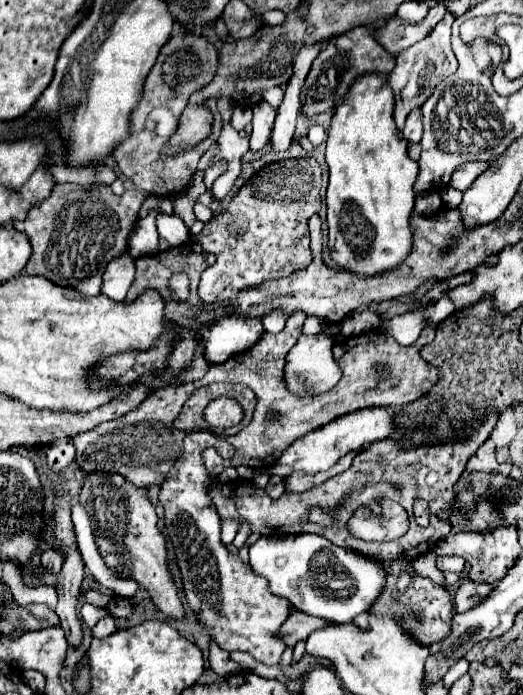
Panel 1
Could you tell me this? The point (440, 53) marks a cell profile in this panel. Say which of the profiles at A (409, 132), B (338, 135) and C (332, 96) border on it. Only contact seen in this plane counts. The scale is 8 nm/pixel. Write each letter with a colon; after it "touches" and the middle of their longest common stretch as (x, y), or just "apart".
A: touches (407, 116)
B: touches (394, 103)
C: touches (393, 66)

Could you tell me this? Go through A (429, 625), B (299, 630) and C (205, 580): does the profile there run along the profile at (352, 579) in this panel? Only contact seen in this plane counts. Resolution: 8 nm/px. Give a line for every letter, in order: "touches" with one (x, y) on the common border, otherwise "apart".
A: touches (383, 584)
B: touches (313, 615)
C: touches (268, 585)

